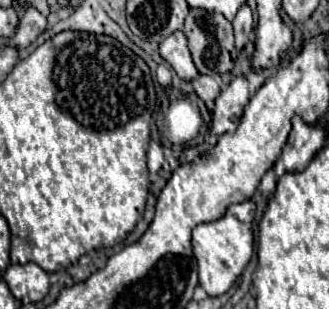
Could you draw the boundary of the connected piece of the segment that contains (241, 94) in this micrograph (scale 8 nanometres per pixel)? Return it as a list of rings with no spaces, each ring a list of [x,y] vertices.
[[[236,77],[216,99],[216,107],[212,111],[212,133],[232,133],[238,127],[240,115],[250,101],[248,81],[246,77]]]

